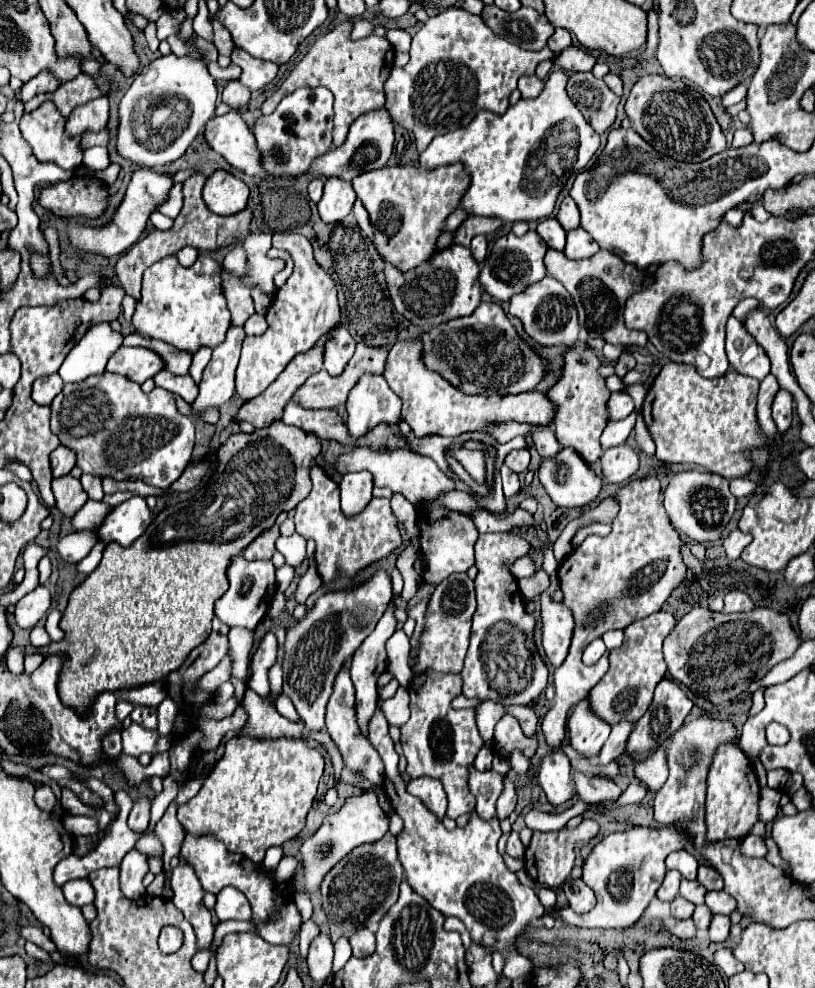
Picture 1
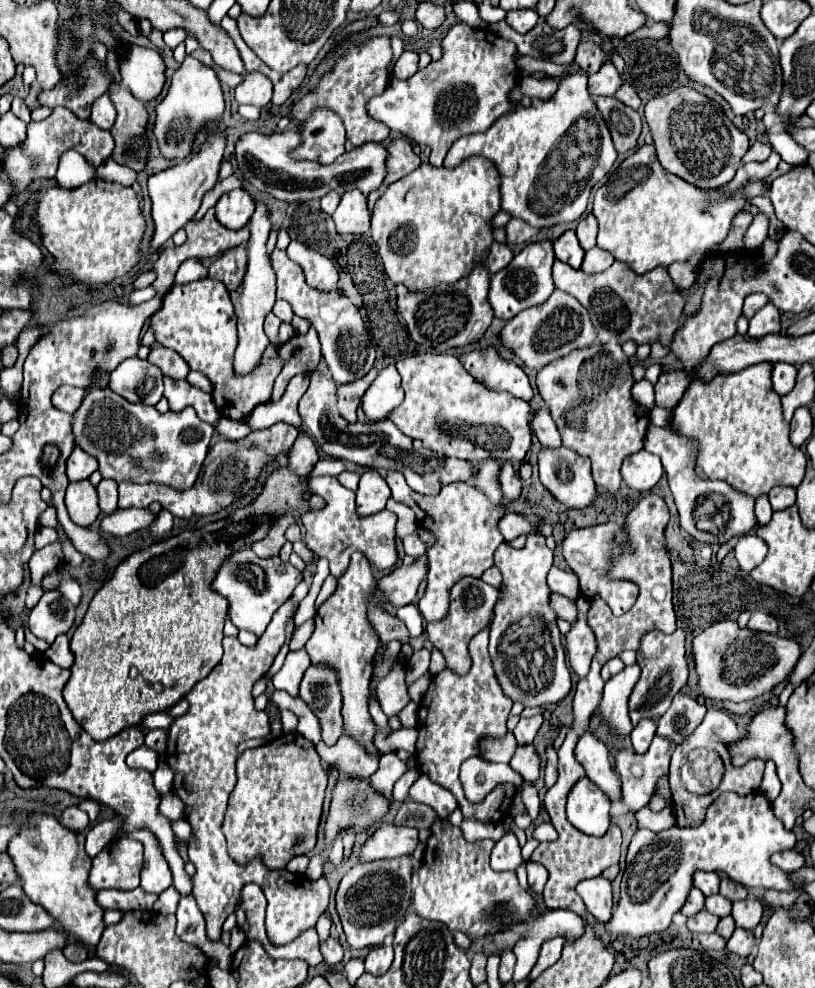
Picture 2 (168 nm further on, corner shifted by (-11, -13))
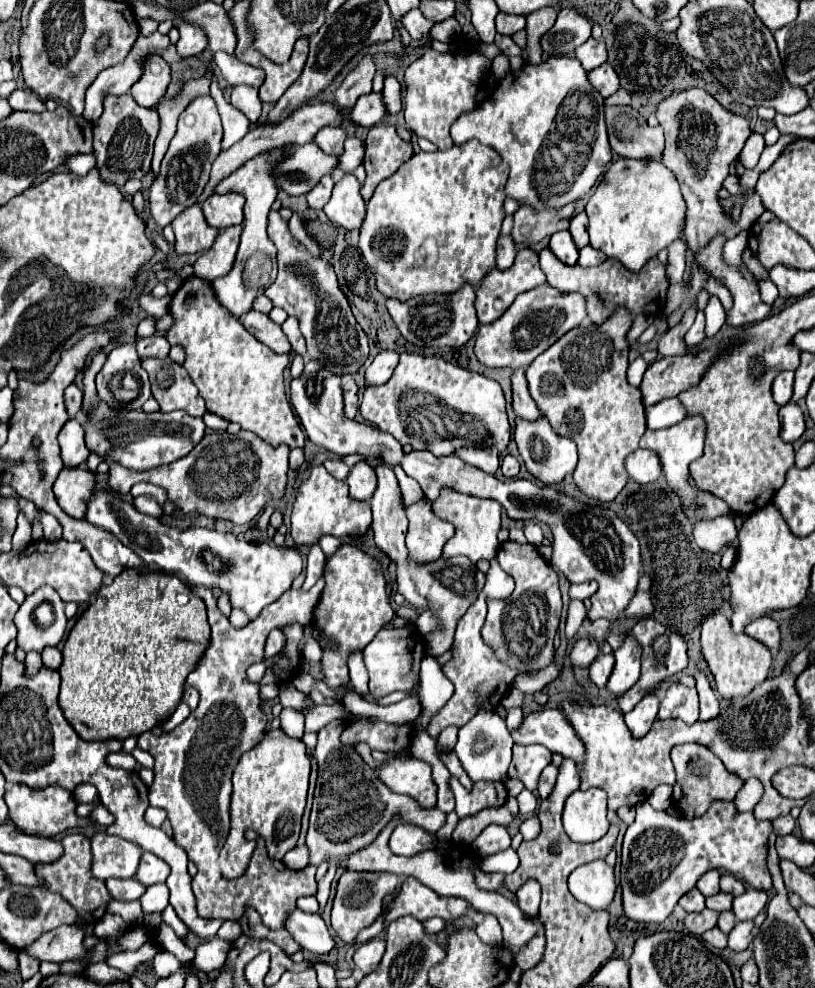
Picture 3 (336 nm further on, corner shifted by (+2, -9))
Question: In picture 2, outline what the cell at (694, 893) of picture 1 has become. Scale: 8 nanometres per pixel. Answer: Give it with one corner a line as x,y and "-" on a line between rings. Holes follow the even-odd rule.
713,895
705,899
705,909
717,917
725,917
731,913
731,901
723,899
721,895

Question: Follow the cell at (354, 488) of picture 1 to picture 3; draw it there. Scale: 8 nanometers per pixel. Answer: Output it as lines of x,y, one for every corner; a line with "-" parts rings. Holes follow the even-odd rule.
358,461
348,475
348,485
350,485
350,495
352,499
362,499
368,501
376,489
376,473
374,467
366,461

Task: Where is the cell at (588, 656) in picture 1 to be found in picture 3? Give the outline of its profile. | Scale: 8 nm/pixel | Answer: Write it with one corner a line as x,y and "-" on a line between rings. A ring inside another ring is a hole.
600,655
592,665
590,665
590,679
598,685
604,687
608,683
608,677
614,667
614,655

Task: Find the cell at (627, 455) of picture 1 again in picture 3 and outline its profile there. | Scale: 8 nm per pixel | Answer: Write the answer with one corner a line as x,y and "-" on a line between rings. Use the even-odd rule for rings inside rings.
638,449
626,459
626,471
634,481
638,481
642,485
654,483
662,475
660,457
654,451

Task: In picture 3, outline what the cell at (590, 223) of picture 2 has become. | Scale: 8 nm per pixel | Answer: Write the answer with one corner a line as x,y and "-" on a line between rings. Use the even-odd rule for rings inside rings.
584,211
570,219
570,233
572,233
572,239
574,239
574,243
576,243
578,249
586,247
586,243
590,239
588,239
588,217
586,217

